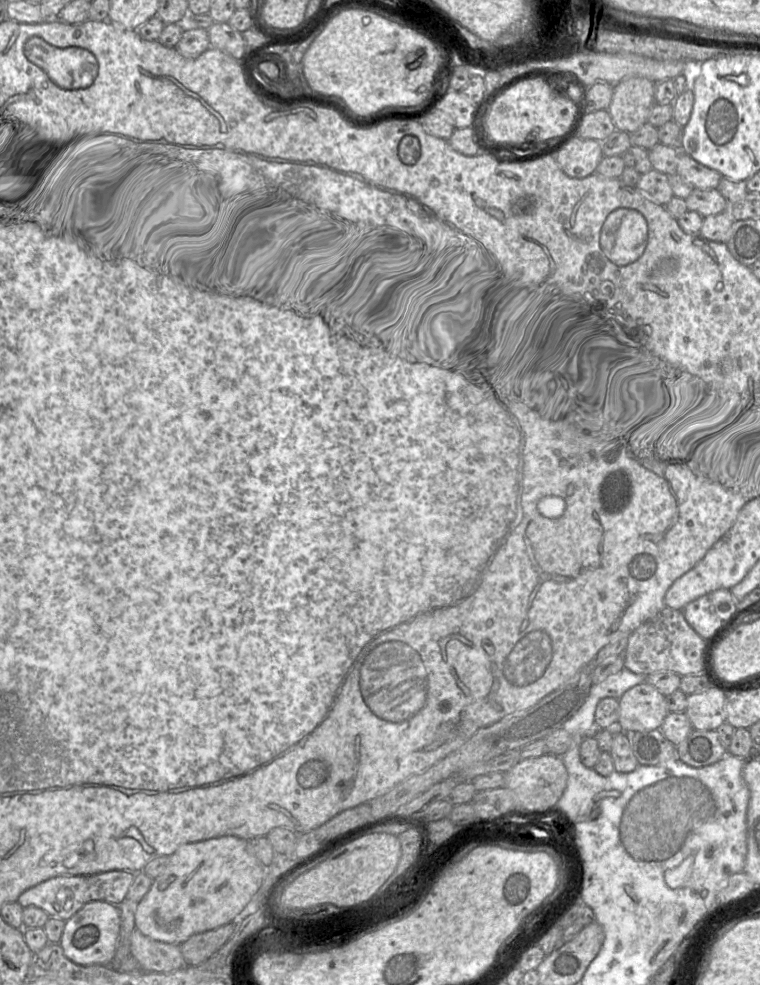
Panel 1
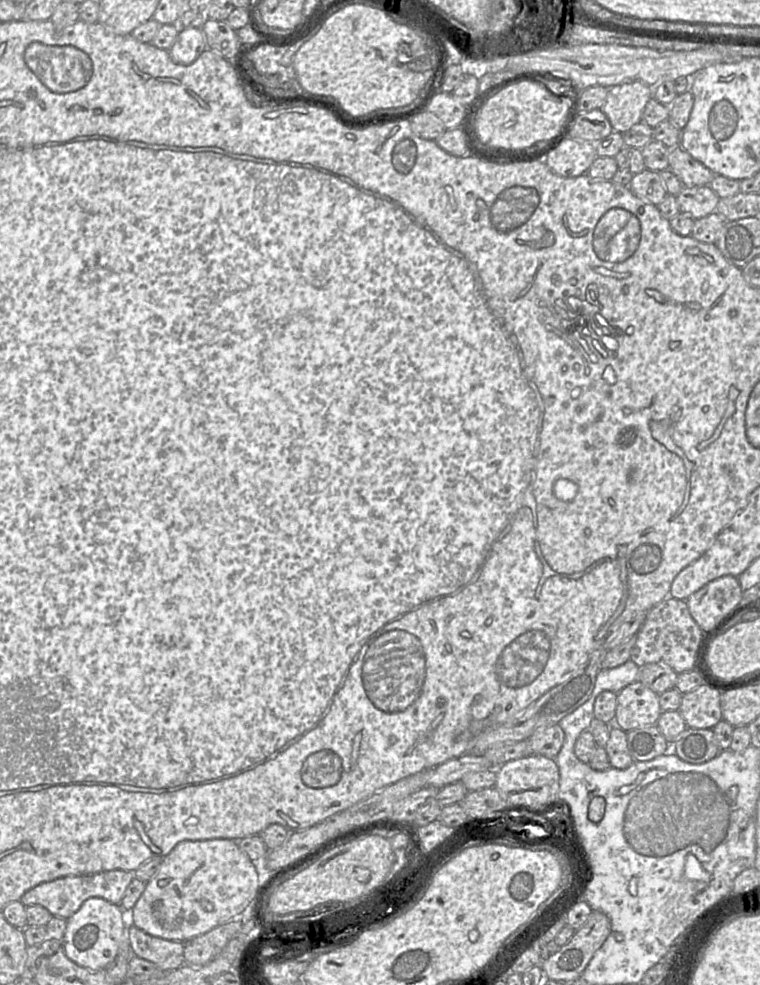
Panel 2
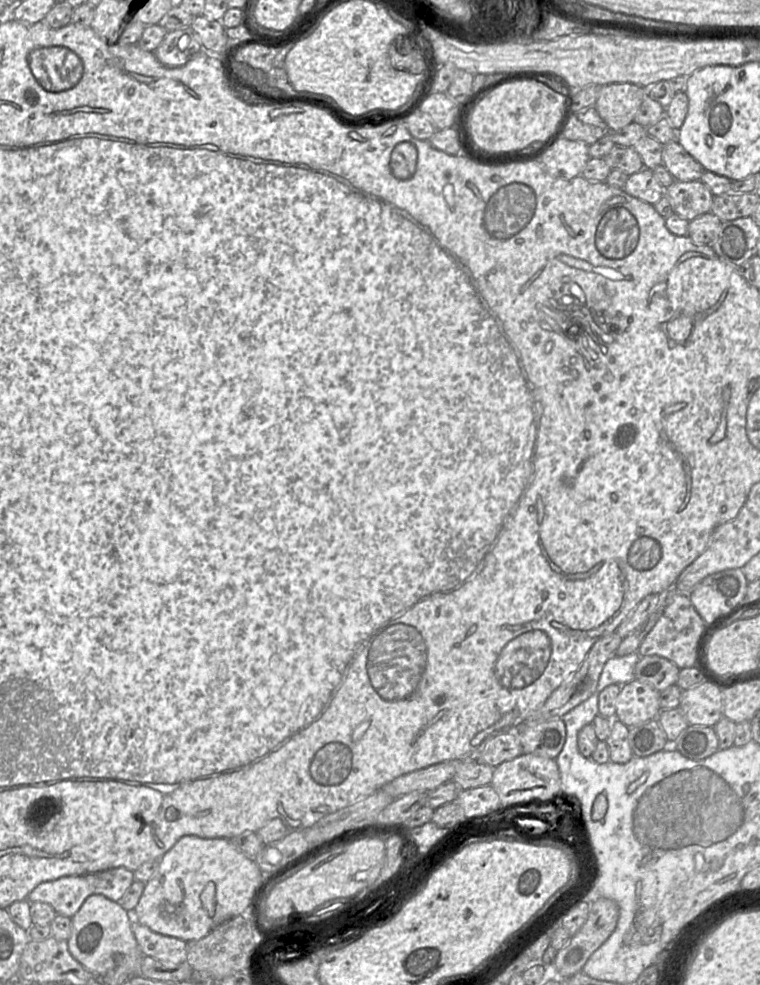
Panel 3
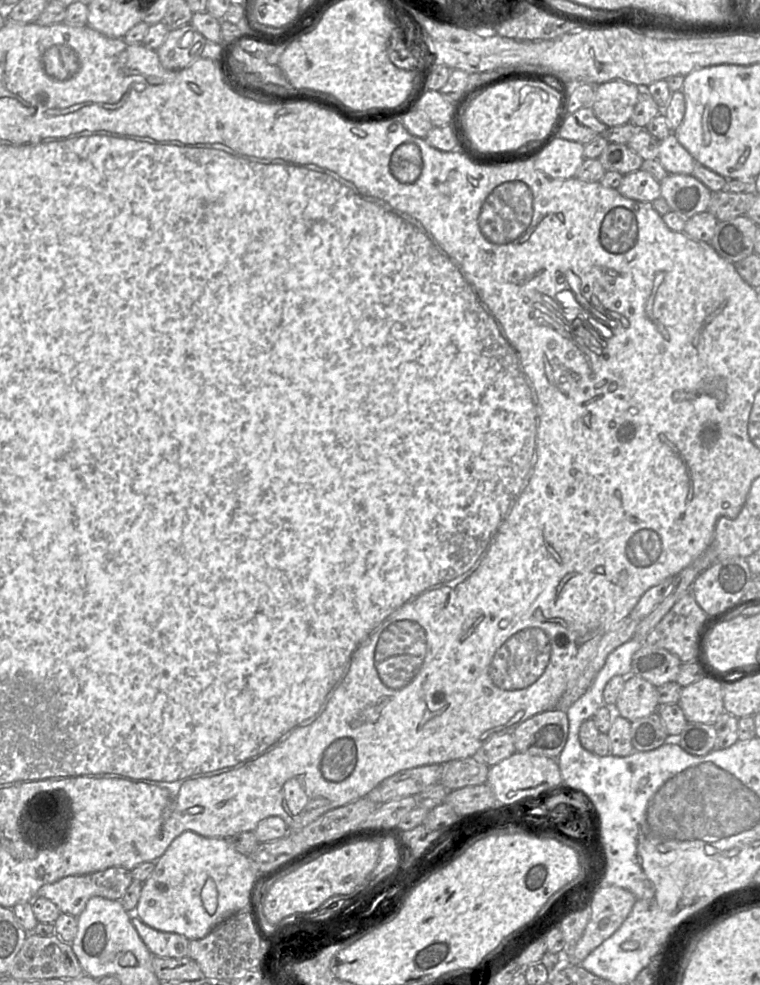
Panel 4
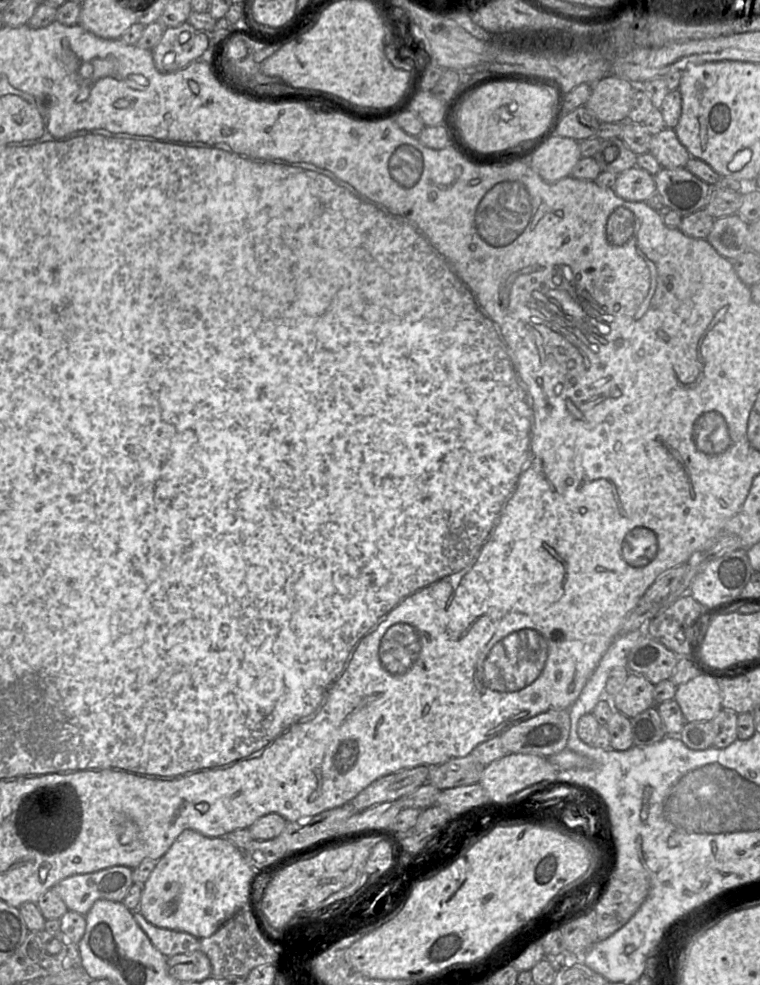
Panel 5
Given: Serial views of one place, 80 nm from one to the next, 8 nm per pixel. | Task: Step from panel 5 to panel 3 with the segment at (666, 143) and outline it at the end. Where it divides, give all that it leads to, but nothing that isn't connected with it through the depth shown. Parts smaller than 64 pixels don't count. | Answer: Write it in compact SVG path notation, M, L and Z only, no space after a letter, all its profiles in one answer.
M677 139L663 146L662 164L675 181L700 180L705 171L703 166L685 150Z

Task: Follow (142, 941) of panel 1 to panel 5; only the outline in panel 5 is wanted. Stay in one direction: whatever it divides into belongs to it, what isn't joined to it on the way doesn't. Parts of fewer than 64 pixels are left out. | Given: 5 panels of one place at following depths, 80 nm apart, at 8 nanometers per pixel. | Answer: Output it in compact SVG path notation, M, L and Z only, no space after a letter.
M133 911L133 915L154 947L165 957L199 950L200 939L197 937L187 932L157 927L148 922L139 911Z

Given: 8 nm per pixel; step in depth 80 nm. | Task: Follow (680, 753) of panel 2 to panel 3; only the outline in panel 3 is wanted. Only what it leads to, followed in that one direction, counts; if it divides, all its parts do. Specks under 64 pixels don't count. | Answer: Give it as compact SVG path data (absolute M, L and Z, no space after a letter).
M689 725L673 742L674 748L692 760L702 760L719 749L719 741L711 726Z

